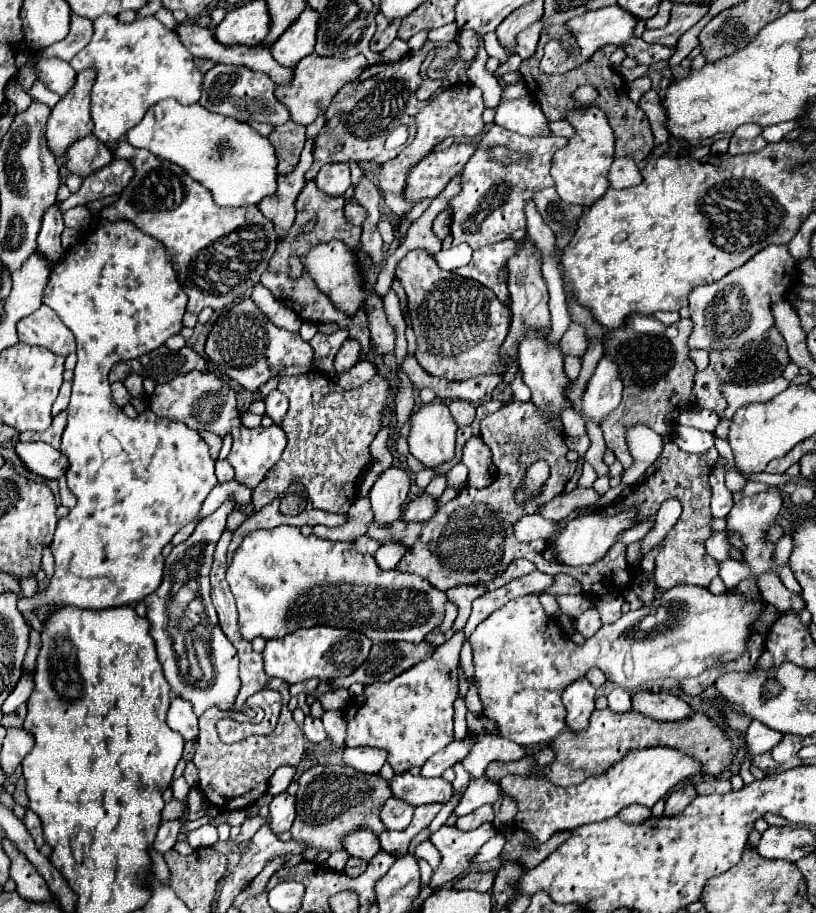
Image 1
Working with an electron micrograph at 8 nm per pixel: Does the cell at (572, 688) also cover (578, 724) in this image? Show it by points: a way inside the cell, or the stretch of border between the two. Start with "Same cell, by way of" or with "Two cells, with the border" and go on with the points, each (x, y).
Same cell, by way of (586, 711)

